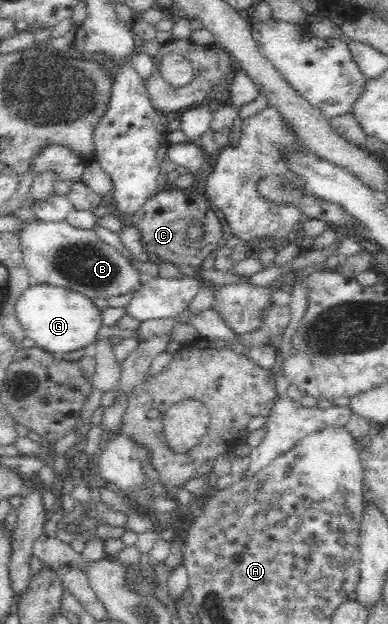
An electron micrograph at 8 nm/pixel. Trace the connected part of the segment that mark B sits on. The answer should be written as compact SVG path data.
M21 220L17 237L23 265L38 284L67 288L91 300L94 297L108 300L142 286L139 271L112 245L101 241L93 229L75 228L66 221Z

